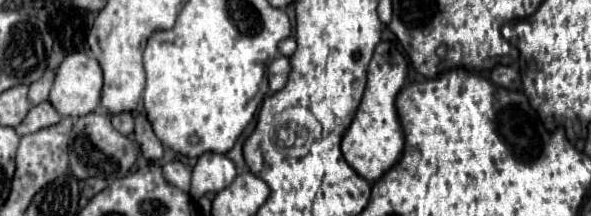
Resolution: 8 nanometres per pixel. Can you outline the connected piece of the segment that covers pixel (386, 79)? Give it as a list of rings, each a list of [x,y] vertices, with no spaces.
[[[380,41],[368,67],[368,83],[360,101],[360,107],[342,137],[342,153],[348,165],[366,181],[380,179],[402,155],[404,133],[396,115],[394,99],[406,79],[406,59],[392,41]]]

